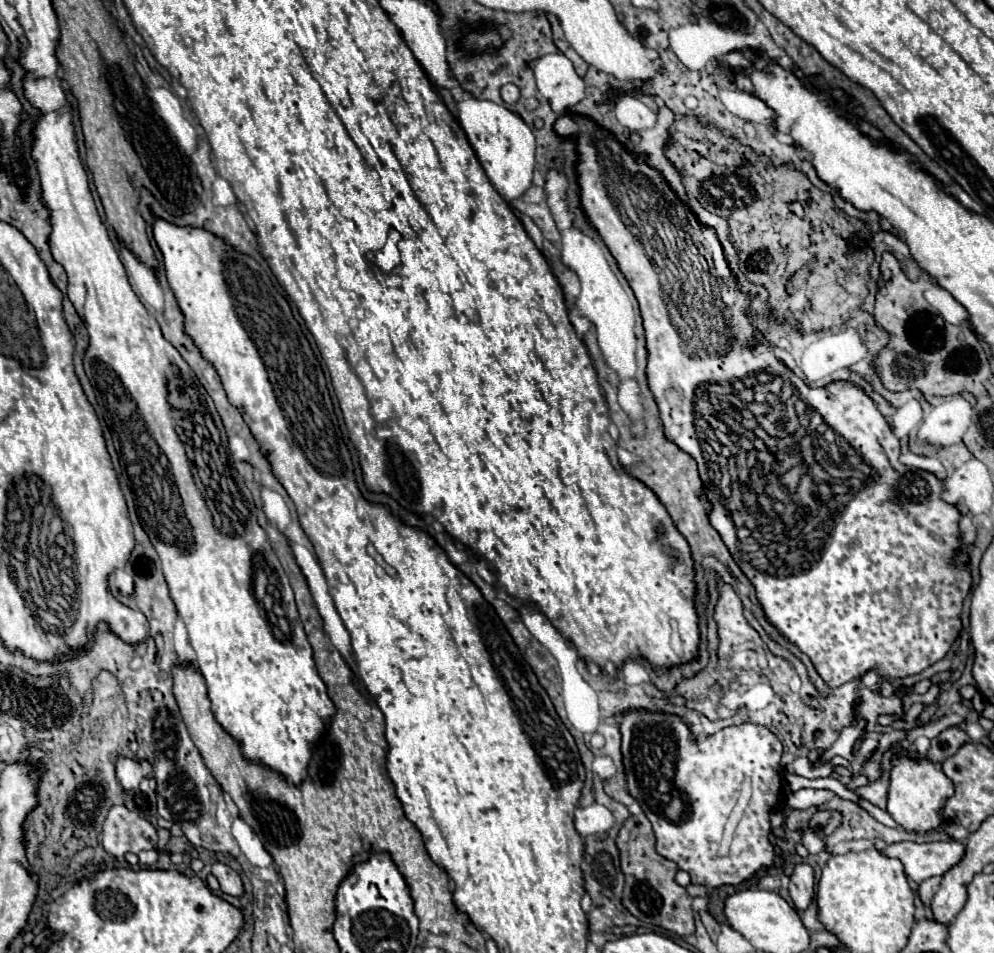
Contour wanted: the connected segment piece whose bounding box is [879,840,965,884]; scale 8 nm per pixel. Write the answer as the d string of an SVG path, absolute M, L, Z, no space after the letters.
M957 840L945 842L899 842L899 844L881 844L883 854L899 858L905 866L905 874L917 884L931 878L943 876L949 868L959 864L965 856L965 844Z

